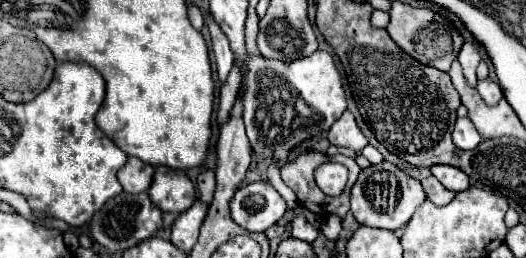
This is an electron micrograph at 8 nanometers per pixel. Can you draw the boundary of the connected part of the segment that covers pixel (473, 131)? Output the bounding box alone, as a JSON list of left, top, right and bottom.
[453,118,481,150]

